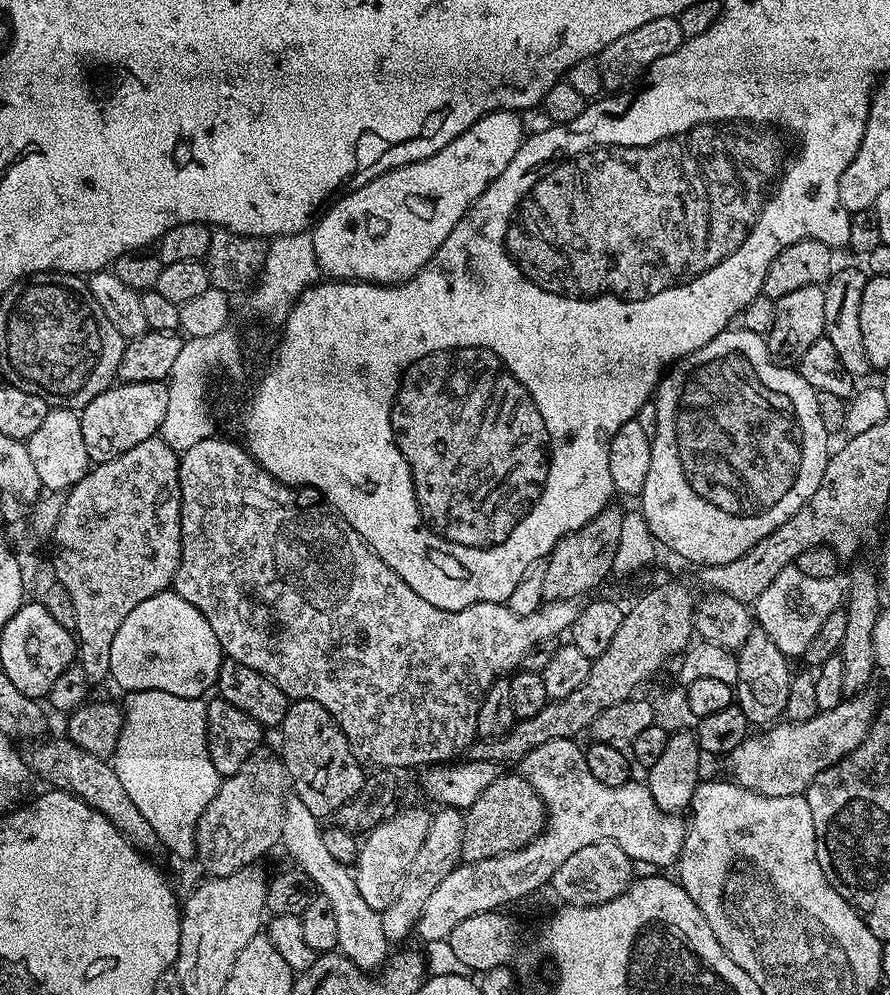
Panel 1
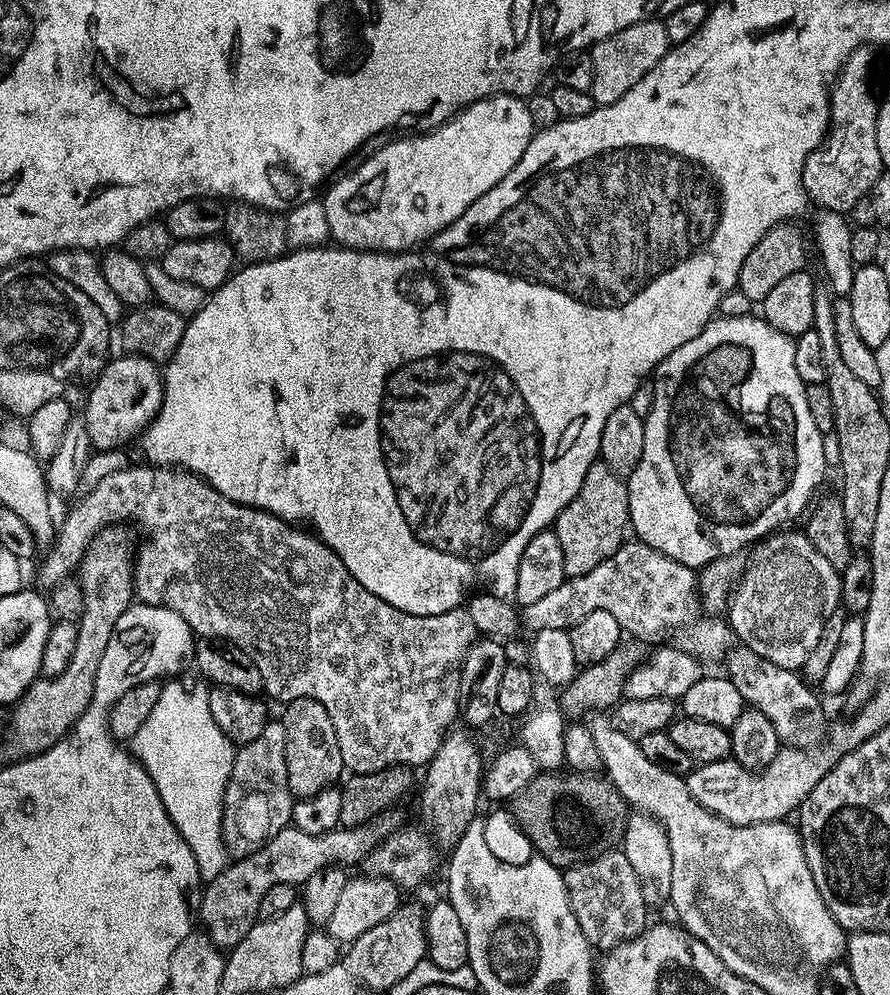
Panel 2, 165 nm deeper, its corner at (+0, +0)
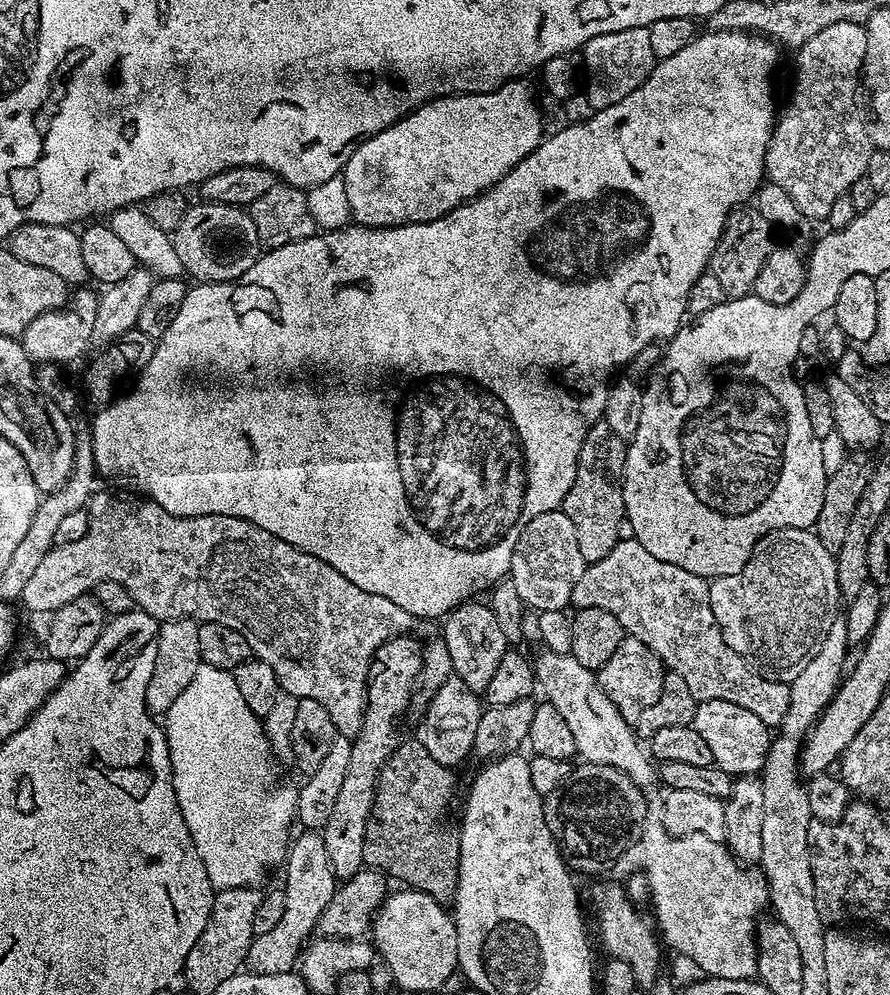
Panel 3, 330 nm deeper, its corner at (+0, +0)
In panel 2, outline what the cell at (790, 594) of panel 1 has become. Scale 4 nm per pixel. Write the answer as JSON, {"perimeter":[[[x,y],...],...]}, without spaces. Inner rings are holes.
{"perimeter":[[[781,531],[779,534],[772,534],[767,537],[763,542],[757,543],[755,547],[751,549],[752,557],[747,557],[746,563],[743,565],[740,579],[735,585],[734,591],[732,592],[728,606],[726,609],[726,620],[730,625],[735,639],[740,640],[745,649],[752,651],[754,654],[761,656],[764,659],[769,659],[776,667],[790,668],[793,670],[803,669],[806,657],[809,656],[810,650],[814,650],[814,646],[818,646],[818,638],[822,638],[822,630],[826,626],[826,622],[830,618],[830,614],[834,614],[836,608],[841,607],[842,604],[842,576],[839,571],[836,571],[834,566],[830,564],[823,557],[823,554],[818,548],[808,540],[807,535],[803,531],[800,532],[784,532]]]}

